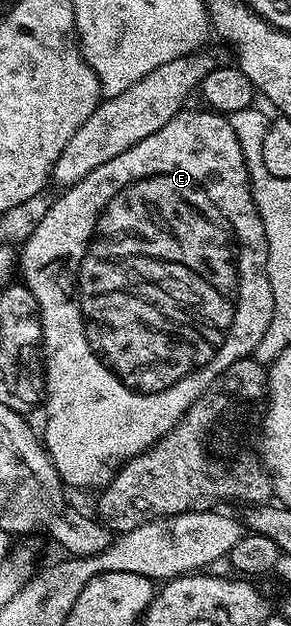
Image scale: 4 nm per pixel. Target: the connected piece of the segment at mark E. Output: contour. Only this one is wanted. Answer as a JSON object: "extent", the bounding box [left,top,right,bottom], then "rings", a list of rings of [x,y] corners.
{"extent":[18,109,274,489],"rings":[[[203,109],[204,111],[188,110],[181,110],[180,114],[175,115],[170,121],[166,121],[166,125],[162,125],[162,129],[158,129],[158,133],[150,133],[150,137],[146,137],[146,141],[138,141],[138,145],[126,149],[126,153],[118,153],[118,157],[114,157],[114,161],[106,161],[106,165],[91,171],[81,183],[76,183],[72,187],[67,188],[61,194],[64,196],[61,199],[57,198],[53,202],[51,209],[46,213],[46,217],[42,218],[42,223],[34,229],[34,233],[30,234],[30,237],[23,242],[22,250],[24,252],[21,250],[18,255],[19,274],[20,271],[24,274],[22,276],[24,286],[32,290],[34,297],[38,301],[40,320],[44,330],[42,362],[44,365],[46,407],[48,403],[48,420],[44,423],[44,431],[42,430],[42,442],[48,456],[52,458],[52,464],[56,466],[61,479],[64,480],[69,488],[96,487],[95,489],[102,489],[111,481],[112,476],[116,474],[121,465],[127,463],[129,459],[135,458],[136,455],[143,454],[144,451],[155,445],[162,437],[166,437],[166,433],[170,433],[170,429],[174,429],[174,425],[180,423],[180,419],[188,412],[190,405],[194,405],[194,401],[198,401],[198,397],[202,397],[204,390],[223,371],[230,369],[230,365],[234,365],[234,361],[249,358],[255,352],[257,345],[262,341],[262,336],[266,333],[266,328],[270,326],[270,317],[274,317],[274,293],[268,280],[268,242],[266,241],[264,226],[262,225],[262,217],[252,200],[252,185],[248,181],[246,161],[242,157],[242,145],[238,145],[238,137],[234,137],[234,129],[228,124],[228,120],[223,114],[211,109]]]}

